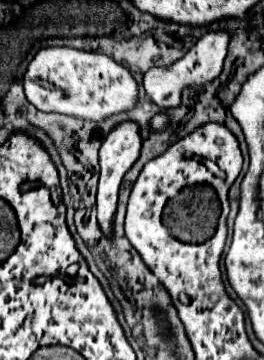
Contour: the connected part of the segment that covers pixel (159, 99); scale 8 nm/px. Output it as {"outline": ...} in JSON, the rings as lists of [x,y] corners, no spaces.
{"outline":[[[226,29],[210,31],[202,39],[198,39],[198,43],[180,61],[168,65],[168,67],[154,67],[154,69],[146,71],[144,73],[144,89],[146,89],[148,99],[154,105],[158,105],[162,111],[170,111],[180,105],[180,97],[186,87],[204,85],[204,83],[214,81],[222,71],[222,63],[224,63],[230,39],[232,39],[232,33]]]}

